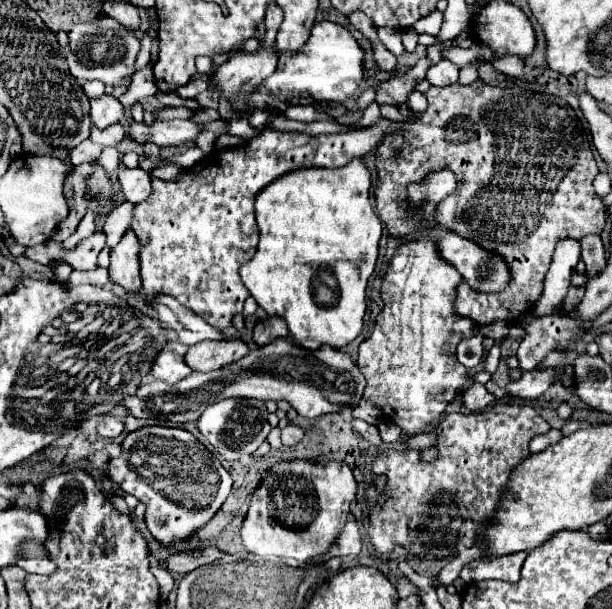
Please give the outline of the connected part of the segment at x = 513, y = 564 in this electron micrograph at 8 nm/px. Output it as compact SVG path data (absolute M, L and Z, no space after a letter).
M527 552L503 554L483 560L473 560L463 566L461 578L463 582L481 582L481 580L503 580L515 584L521 578L521 566L527 558Z

